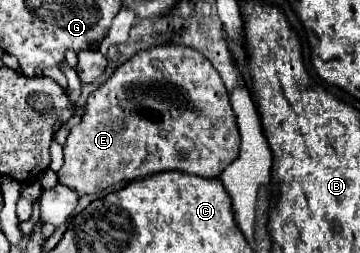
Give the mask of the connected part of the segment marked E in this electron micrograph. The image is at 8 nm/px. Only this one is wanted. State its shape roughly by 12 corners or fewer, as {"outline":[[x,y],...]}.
{"outline":[[153,46],[91,92],[57,176],[79,194],[239,156],[201,52]]}

